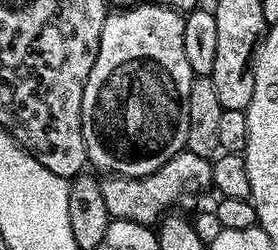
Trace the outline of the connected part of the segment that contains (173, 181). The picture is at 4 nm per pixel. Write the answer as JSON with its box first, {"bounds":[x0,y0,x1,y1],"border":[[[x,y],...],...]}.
{"bounds":[100,150,212,227],"border":[[[182,150],[166,165],[154,169],[154,173],[142,177],[129,175],[108,175],[100,179],[102,197],[106,200],[106,209],[112,219],[134,221],[144,227],[159,224],[183,199],[192,199],[199,191],[212,187],[212,164],[207,159],[198,157],[198,153]]]}

